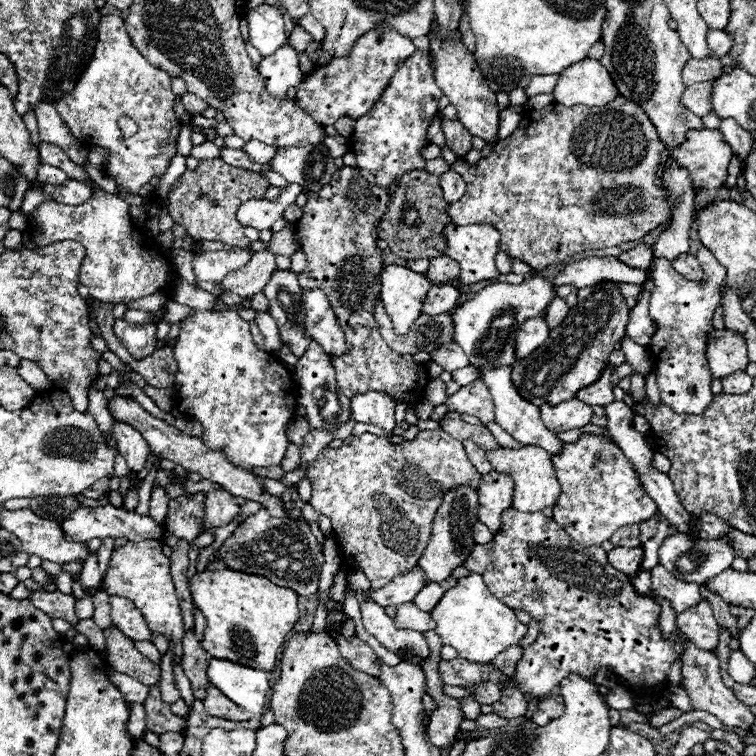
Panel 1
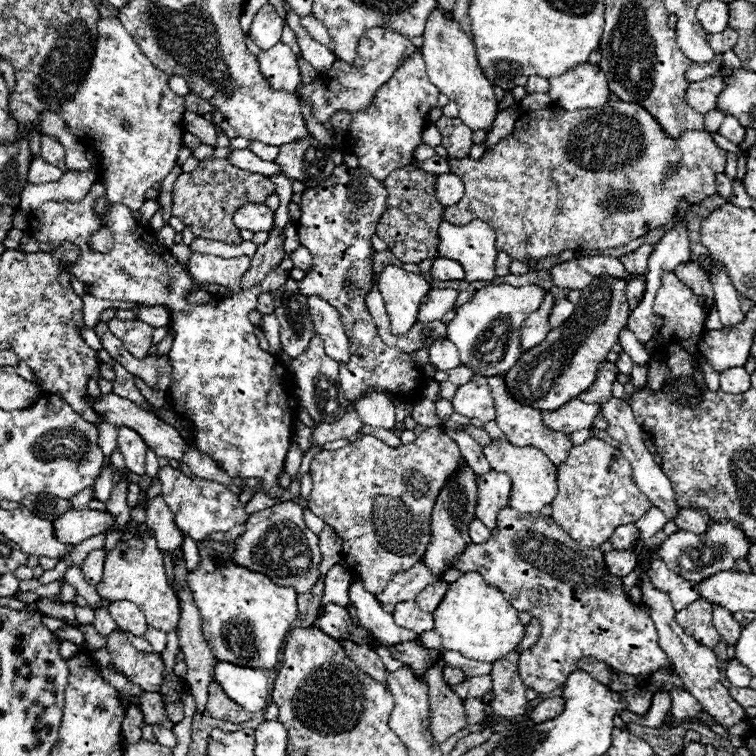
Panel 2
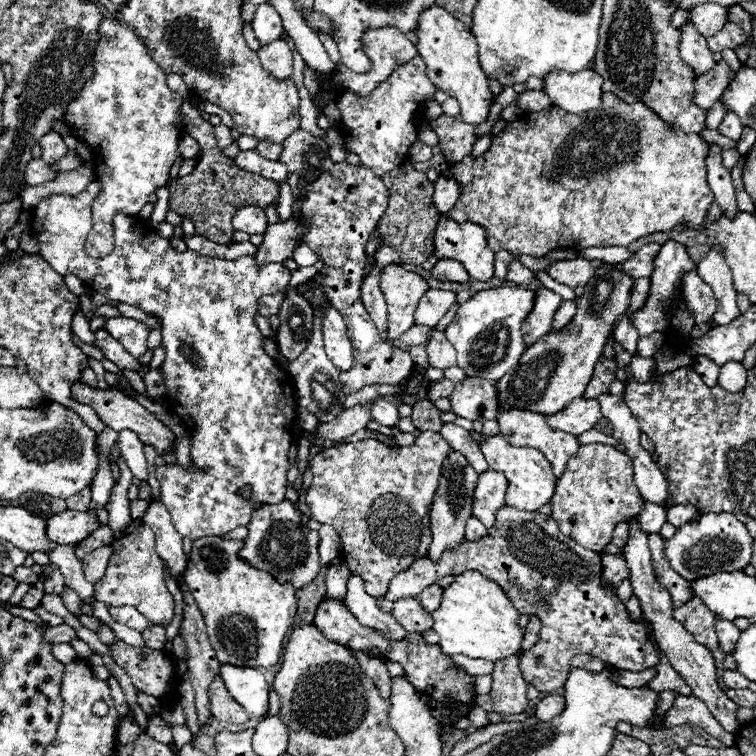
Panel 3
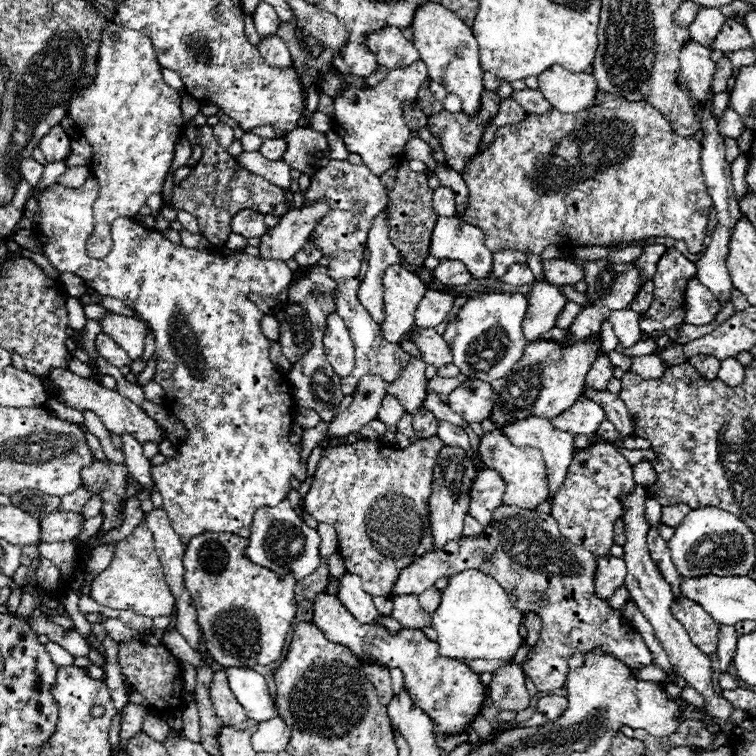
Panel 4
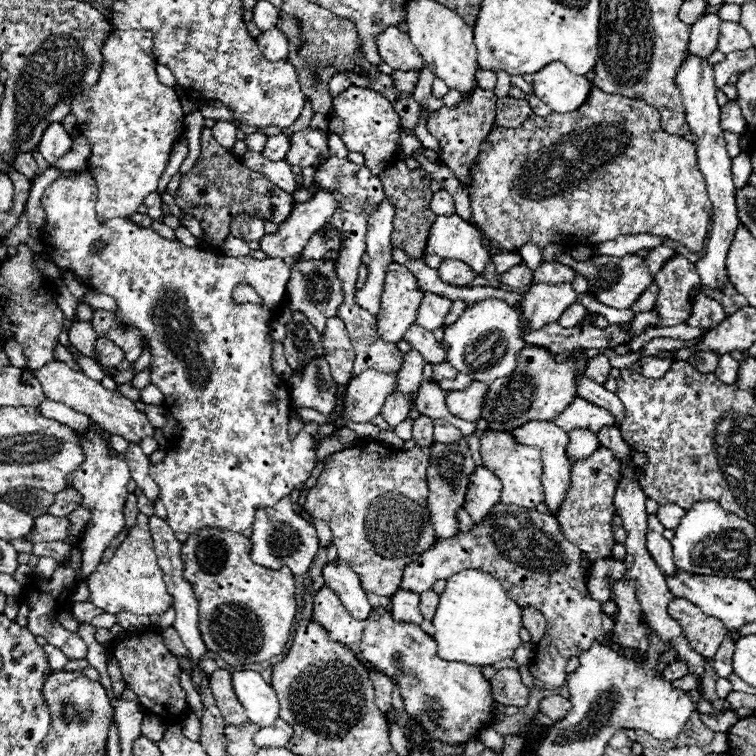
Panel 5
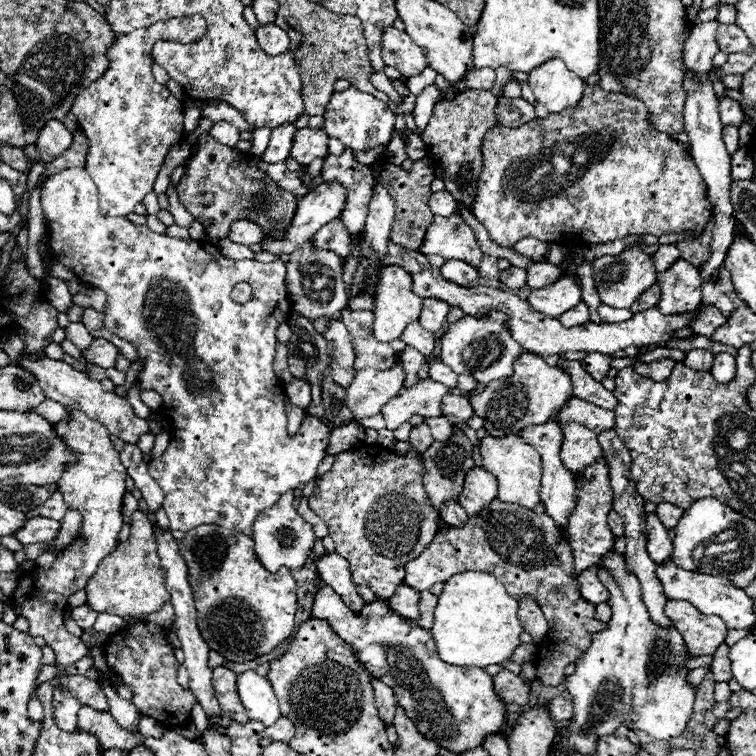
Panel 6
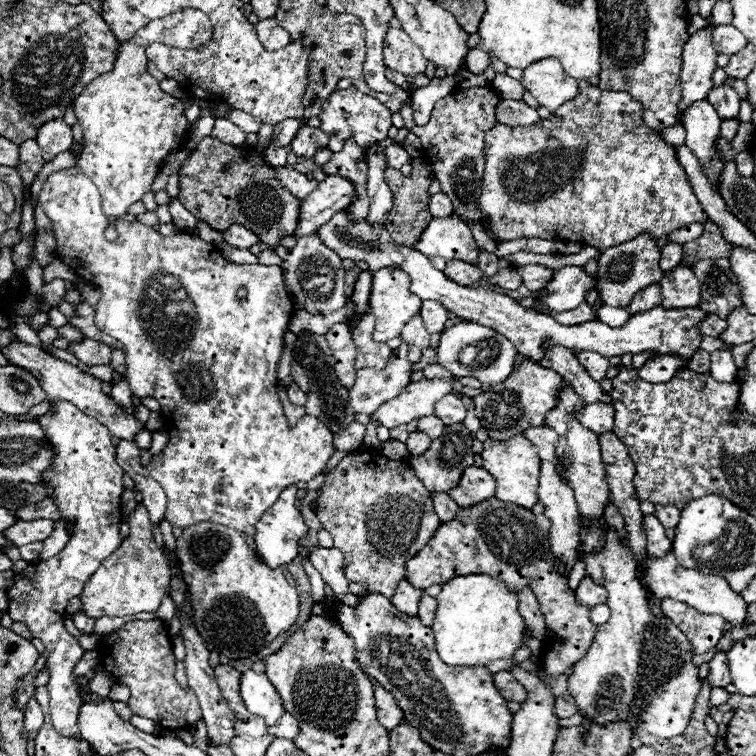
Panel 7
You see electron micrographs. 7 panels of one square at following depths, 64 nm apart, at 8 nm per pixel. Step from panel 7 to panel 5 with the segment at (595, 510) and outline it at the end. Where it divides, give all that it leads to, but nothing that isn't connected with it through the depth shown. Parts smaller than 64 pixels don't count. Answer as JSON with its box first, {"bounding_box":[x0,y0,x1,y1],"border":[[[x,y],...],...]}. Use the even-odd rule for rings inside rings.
{"bounding_box":[566,430,600,462],"border":[[[572,430],[568,436],[570,436],[570,444],[568,444],[566,454],[568,454],[570,462],[588,458],[600,446],[596,434],[586,432],[586,430]]]}

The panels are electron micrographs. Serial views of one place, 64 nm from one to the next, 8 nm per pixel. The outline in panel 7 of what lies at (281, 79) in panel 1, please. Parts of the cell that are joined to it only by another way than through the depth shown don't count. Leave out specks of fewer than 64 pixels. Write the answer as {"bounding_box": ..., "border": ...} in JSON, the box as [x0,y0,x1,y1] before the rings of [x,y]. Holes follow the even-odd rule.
{"bounding_box":[256,18,292,52],"border":[[[268,18],[268,20],[260,20],[256,24],[256,32],[258,32],[258,38],[262,42],[262,46],[272,52],[272,50],[280,50],[284,46],[288,46],[292,40],[290,40],[290,34],[278,26],[278,22],[274,18]]]}

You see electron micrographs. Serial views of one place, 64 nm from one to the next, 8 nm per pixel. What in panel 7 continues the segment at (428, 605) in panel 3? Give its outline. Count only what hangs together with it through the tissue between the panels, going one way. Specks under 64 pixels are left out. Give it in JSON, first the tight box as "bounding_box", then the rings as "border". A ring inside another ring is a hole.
{"bounding_box":[418,592,436,626],"border":[[[424,592],[422,600],[420,600],[420,606],[418,606],[418,618],[424,626],[432,626],[434,614],[436,614],[436,598],[432,598]]]}

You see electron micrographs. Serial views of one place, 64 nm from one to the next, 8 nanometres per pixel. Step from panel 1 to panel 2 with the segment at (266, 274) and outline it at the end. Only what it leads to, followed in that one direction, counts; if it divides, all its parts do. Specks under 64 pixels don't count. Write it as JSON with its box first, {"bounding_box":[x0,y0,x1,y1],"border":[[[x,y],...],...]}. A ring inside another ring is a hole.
{"bounding_box":[240,228,284,290],"border":[[[272,228],[270,238],[266,244],[258,246],[256,254],[252,256],[252,264],[250,268],[244,272],[244,276],[240,278],[240,288],[248,290],[252,286],[262,284],[262,280],[266,278],[266,274],[276,268],[280,264],[280,260],[284,258],[284,248],[282,248],[282,230]]]}

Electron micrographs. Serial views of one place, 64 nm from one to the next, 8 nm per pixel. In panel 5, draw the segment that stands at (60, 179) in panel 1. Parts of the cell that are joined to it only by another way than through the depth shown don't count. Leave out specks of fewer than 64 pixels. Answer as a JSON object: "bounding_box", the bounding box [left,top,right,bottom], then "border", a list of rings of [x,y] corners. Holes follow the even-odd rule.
{"bounding_box":[14,154,38,180],"border":[[[18,154],[16,160],[14,160],[14,168],[16,168],[20,174],[28,176],[30,180],[32,180],[32,178],[36,176],[36,172],[38,172],[38,164],[34,162],[32,154]]]}

